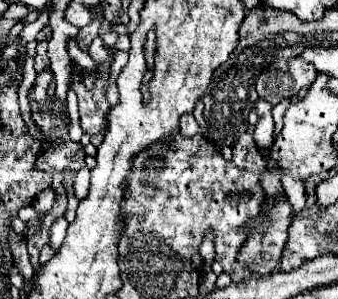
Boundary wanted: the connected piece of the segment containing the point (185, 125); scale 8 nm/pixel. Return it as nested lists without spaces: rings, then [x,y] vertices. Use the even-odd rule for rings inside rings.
[[[187,113],[185,117],[181,117],[181,121],[179,121],[179,131],[181,131],[181,135],[185,135],[185,137],[193,137],[193,135],[199,131],[199,123],[195,121],[193,113]]]

